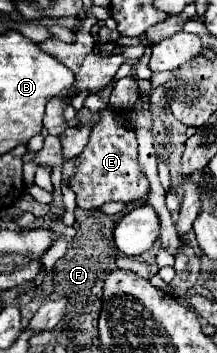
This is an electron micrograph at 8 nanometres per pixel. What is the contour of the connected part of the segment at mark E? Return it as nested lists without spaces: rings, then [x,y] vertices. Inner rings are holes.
[[[86,106],[76,112],[78,126],[90,126],[90,140],[80,156],[72,158],[76,172],[72,174],[68,186],[76,194],[76,204],[84,210],[100,208],[108,202],[134,202],[148,194],[148,180],[138,166],[138,144],[132,128],[122,126],[118,120],[124,116],[122,110],[104,108],[98,114],[92,114]],[[98,118],[94,124],[92,120]]]

